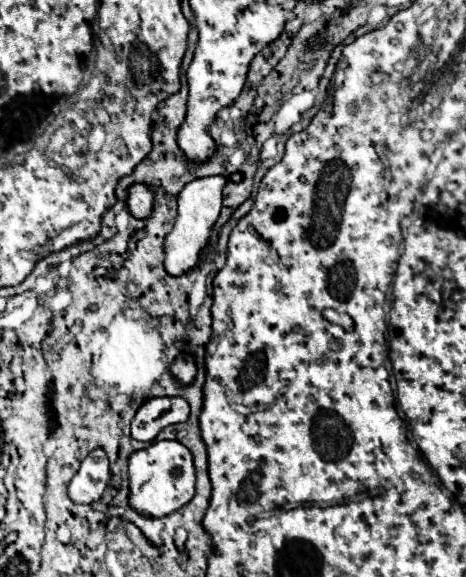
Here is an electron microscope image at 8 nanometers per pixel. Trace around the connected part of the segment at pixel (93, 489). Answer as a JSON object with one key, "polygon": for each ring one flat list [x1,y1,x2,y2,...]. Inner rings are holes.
{"polygon":[[95,448,79,468,79,474,69,484,69,496,77,504,91,504,99,500,107,488,109,460,103,448]]}

